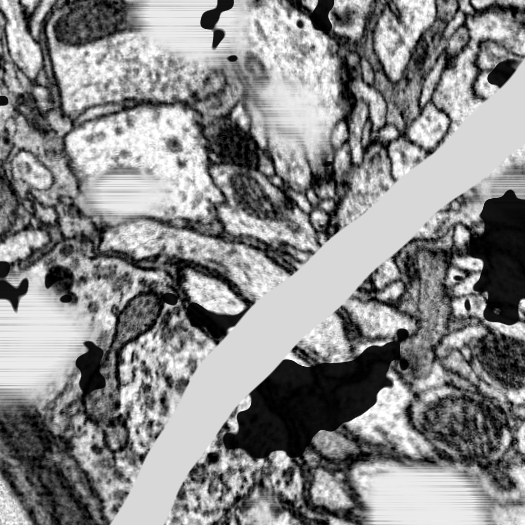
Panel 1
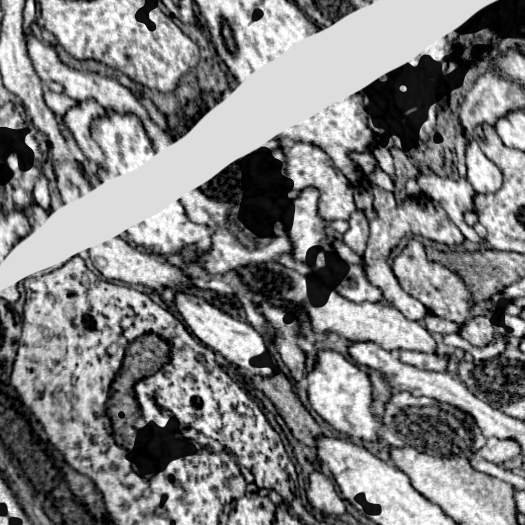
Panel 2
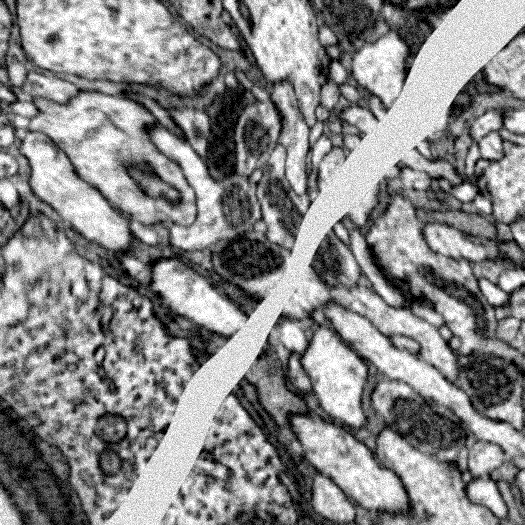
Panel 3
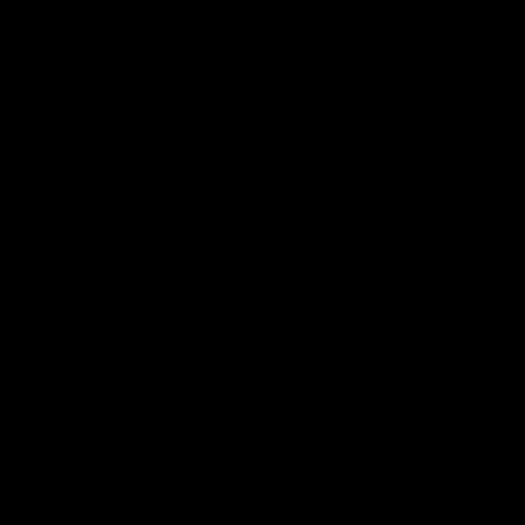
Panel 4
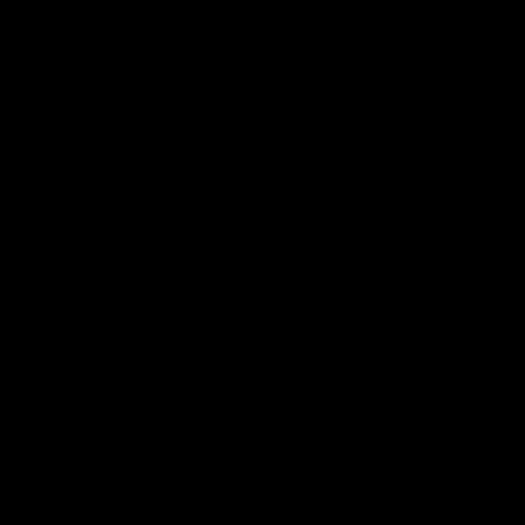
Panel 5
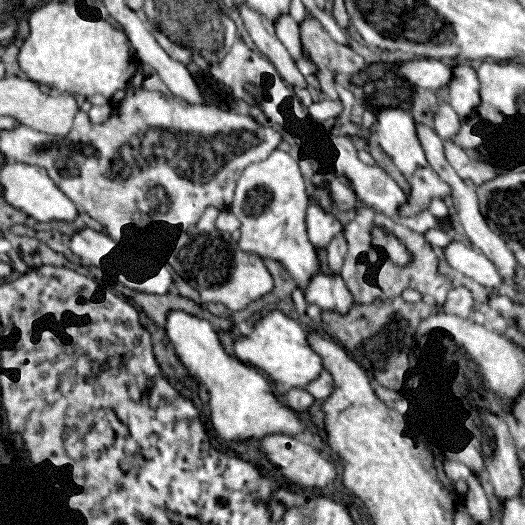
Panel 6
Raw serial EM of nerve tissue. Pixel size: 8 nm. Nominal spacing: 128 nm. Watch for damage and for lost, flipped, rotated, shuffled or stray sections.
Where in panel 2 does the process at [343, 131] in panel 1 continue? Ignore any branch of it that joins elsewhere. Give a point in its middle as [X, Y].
[368, 163]

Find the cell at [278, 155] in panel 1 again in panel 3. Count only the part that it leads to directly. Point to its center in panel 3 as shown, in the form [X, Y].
[293, 132]

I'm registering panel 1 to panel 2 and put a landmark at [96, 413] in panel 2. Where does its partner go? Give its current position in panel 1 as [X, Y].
[78, 398]

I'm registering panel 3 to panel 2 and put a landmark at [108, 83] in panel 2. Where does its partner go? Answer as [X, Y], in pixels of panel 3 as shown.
[121, 101]

